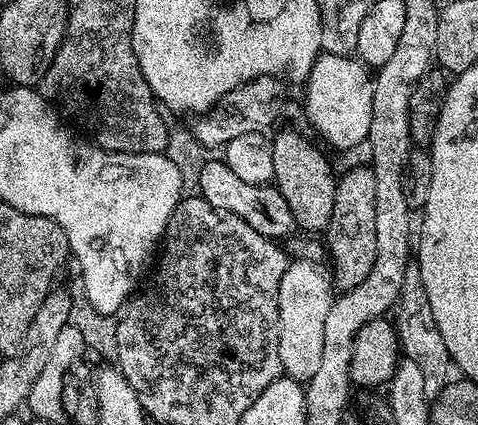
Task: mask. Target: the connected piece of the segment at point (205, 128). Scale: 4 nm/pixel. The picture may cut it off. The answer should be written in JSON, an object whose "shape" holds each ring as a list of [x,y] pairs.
{"shape":[[[280,76],[256,77],[223,95],[209,108],[208,113],[200,114],[193,125],[192,140],[206,150],[220,150],[235,135],[251,135],[252,133],[265,133],[272,130],[277,116],[281,113],[281,100],[285,97],[286,82]]]}

